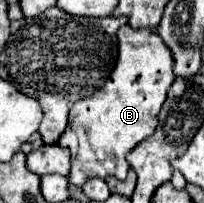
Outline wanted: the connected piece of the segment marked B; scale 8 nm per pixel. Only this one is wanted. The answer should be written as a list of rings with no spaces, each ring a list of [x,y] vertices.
[[[122,26],[118,30],[118,60],[104,82],[104,94],[92,94],[72,106],[72,114],[58,146],[72,154],[70,184],[82,186],[90,178],[126,178],[130,168],[126,154],[154,134],[158,112],[174,84],[174,58],[164,40],[154,30]]]

